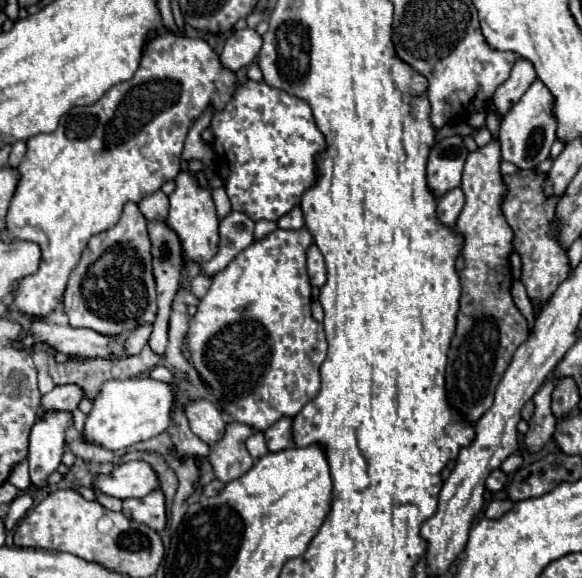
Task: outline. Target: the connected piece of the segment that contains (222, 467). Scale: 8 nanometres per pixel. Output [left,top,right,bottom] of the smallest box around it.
[209,421,255,483]

